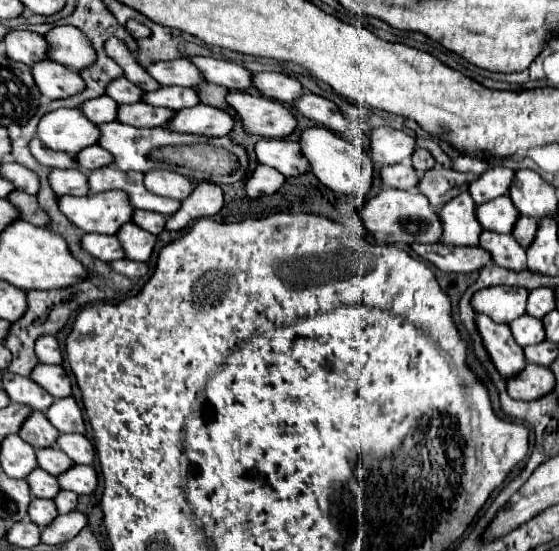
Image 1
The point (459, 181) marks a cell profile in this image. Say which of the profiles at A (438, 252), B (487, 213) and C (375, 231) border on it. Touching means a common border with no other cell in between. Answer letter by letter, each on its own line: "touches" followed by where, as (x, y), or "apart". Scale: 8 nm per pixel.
A: apart
B: apart
C: touches (427, 199)

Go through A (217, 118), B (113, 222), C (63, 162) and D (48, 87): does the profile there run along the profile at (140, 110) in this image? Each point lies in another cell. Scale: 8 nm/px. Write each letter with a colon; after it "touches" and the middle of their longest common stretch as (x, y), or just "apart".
A: touches (168, 120)
B: apart
C: apart
D: apart

